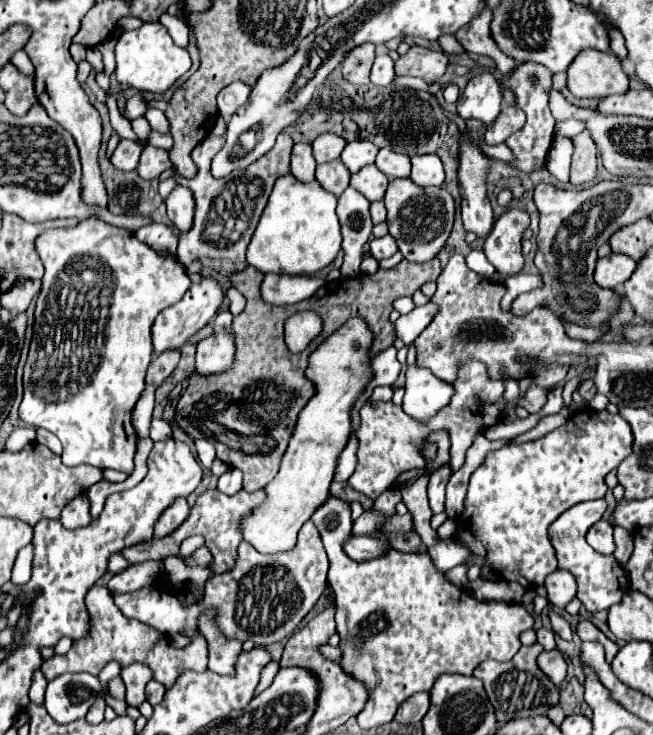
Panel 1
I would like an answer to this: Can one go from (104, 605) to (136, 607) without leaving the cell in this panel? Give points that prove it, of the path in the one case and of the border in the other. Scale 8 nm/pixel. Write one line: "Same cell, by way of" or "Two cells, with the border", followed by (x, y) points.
Two cells, with the border (114, 594), (115, 605), (117, 605), (125, 617), (138, 619), (141, 623), (150, 625), (157, 629), (157, 631), (162, 632), (163, 636)

